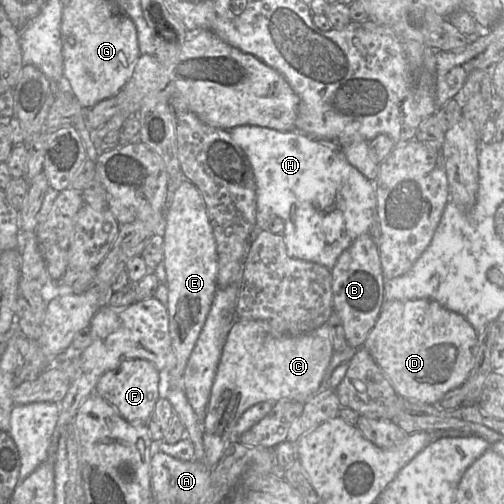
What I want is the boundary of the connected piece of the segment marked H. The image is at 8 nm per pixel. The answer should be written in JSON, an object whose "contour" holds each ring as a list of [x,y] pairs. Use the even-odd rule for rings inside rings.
{"contour":[[[251,125],[237,126],[228,131],[246,154],[256,181],[256,223],[249,236],[249,244],[260,232],[267,231],[268,220],[277,216],[284,221],[282,236],[289,257],[314,262],[332,270],[339,256],[356,238],[368,232],[376,218],[374,182],[347,161],[337,144],[328,140],[317,139],[298,130],[278,131]]]}

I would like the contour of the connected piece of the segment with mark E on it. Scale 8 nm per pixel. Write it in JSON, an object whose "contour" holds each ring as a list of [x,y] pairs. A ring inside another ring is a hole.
{"contour":[[[182,179],[174,191],[172,201],[165,212],[166,227],[163,235],[164,240],[164,264],[167,273],[168,287],[168,315],[169,333],[171,339],[171,351],[169,353],[165,368],[160,371],[159,394],[166,397],[170,386],[182,386],[184,371],[189,357],[196,345],[197,339],[206,321],[208,313],[218,288],[218,254],[217,245],[213,235],[205,202],[193,183]]]}

